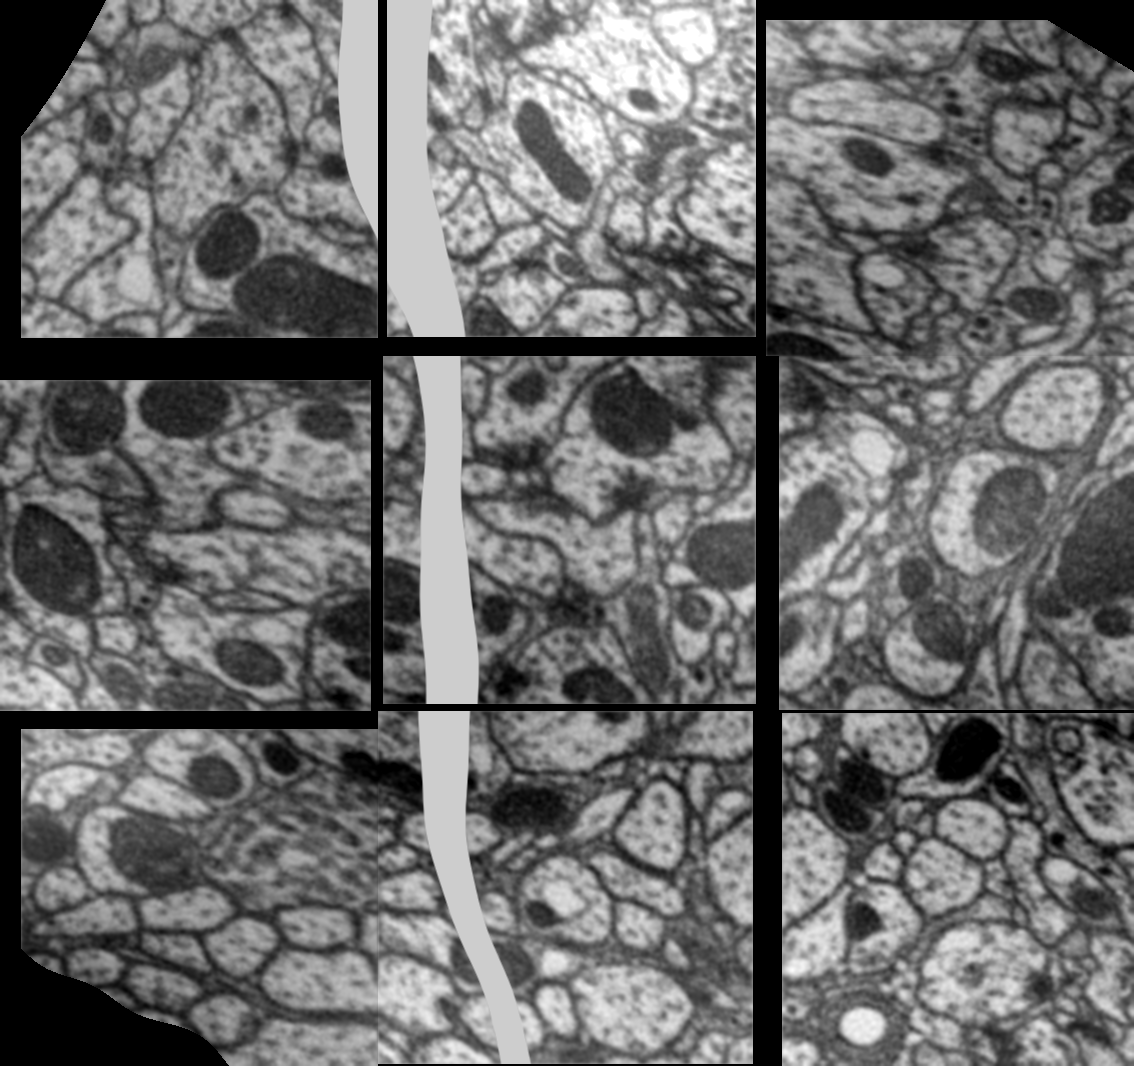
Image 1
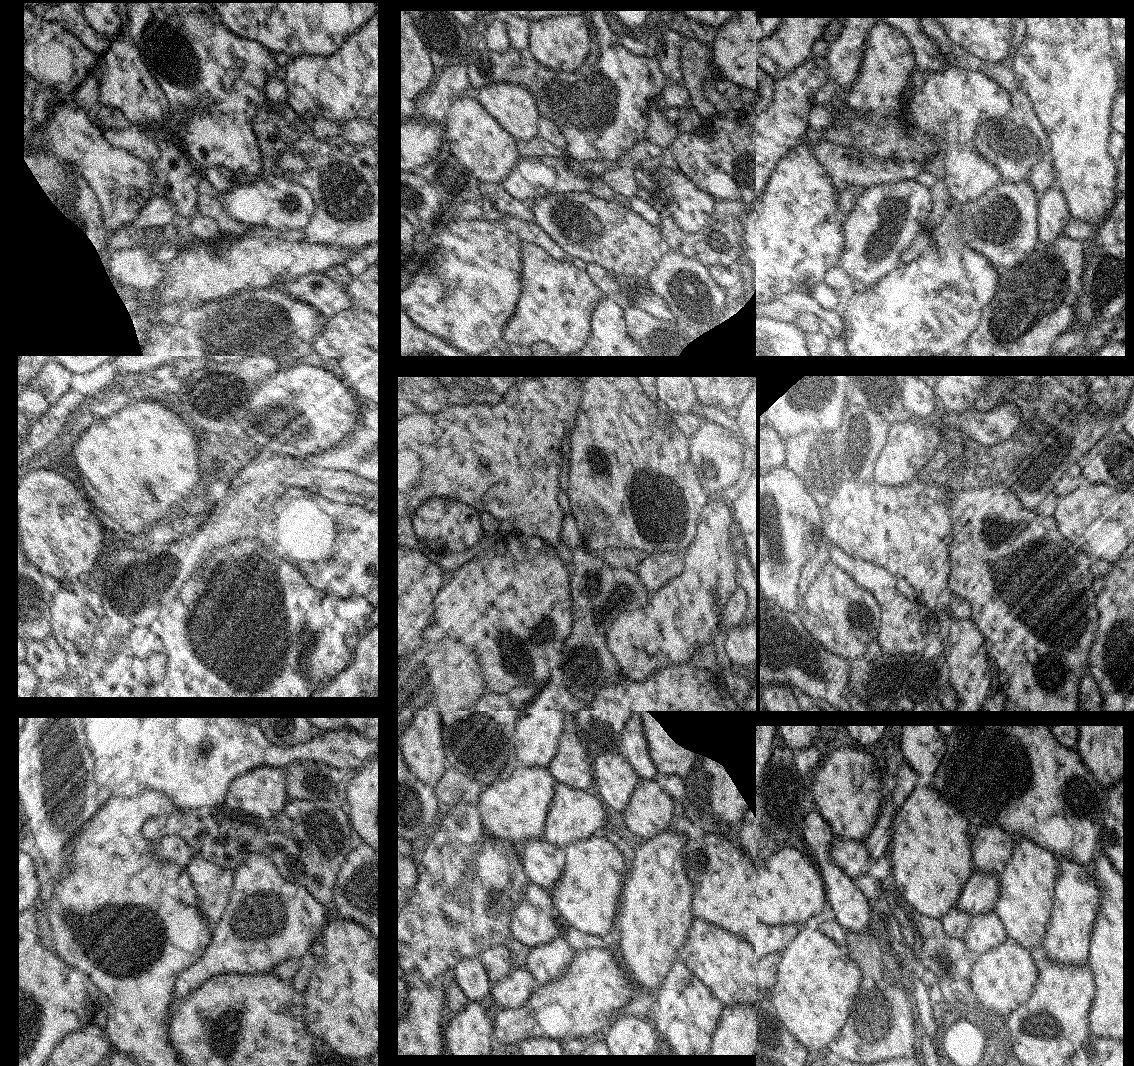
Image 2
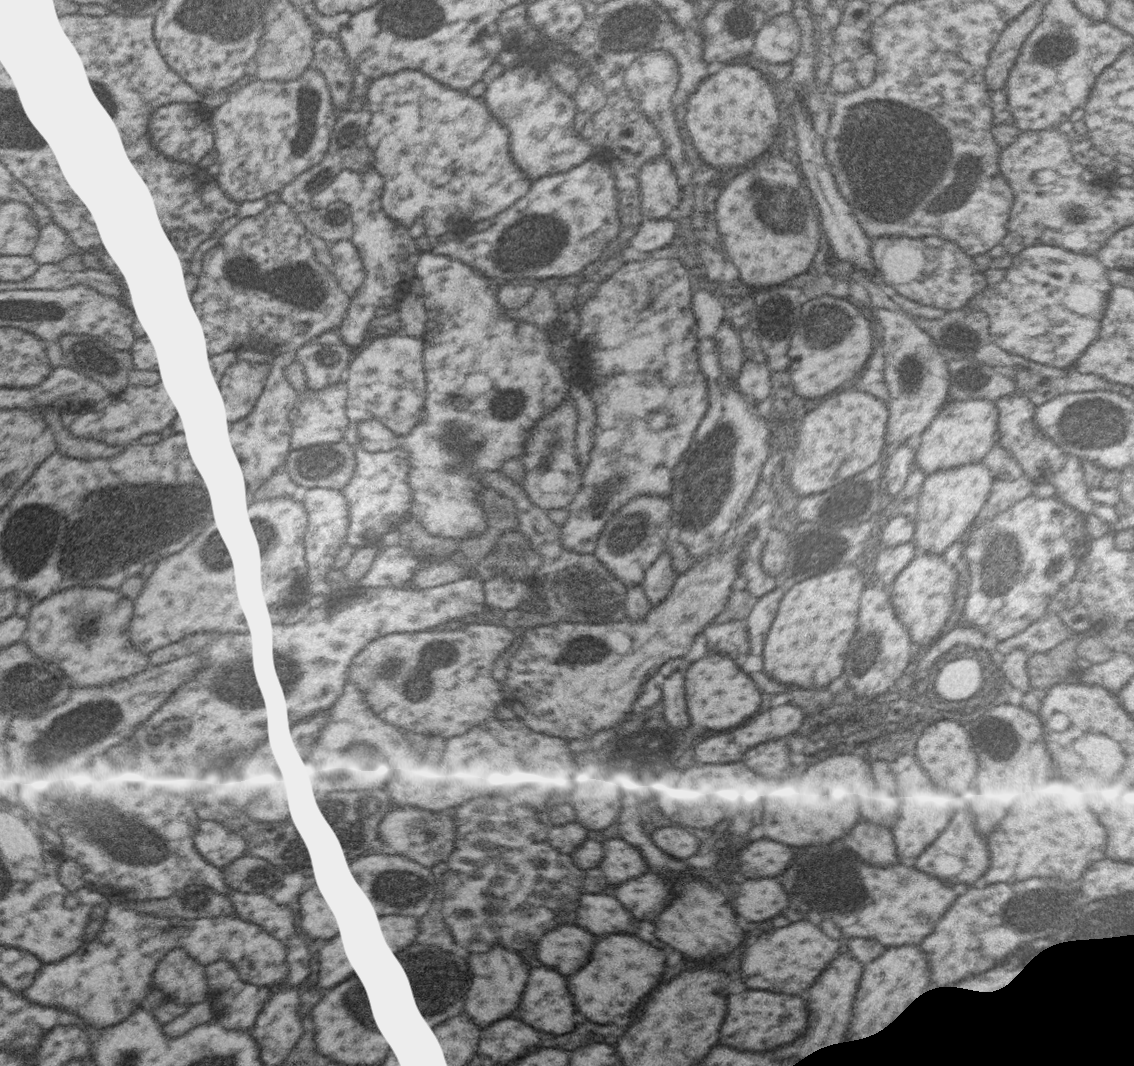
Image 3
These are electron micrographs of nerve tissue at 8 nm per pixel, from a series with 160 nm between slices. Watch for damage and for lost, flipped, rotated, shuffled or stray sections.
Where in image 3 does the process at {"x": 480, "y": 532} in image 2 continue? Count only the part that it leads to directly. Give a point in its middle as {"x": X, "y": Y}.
{"x": 179, "y": 131}

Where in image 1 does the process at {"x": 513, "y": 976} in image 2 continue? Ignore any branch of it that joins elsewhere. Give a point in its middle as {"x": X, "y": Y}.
{"x": 418, "y": 892}

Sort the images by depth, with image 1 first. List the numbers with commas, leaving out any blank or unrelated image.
1, 3, 2

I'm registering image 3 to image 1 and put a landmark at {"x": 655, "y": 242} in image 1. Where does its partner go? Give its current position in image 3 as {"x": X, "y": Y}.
{"x": 385, "y": 268}

